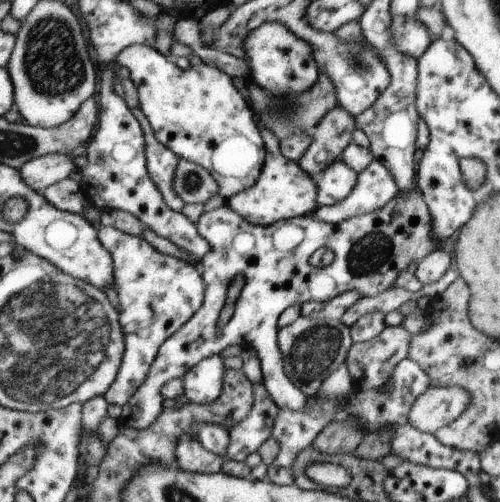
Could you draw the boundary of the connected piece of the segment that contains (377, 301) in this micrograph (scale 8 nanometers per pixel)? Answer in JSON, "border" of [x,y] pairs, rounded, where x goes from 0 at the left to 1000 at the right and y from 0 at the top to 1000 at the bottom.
{"border":[[[796,570],[776,572],[772,580],[760,582],[758,588],[742,592],[720,592],[704,614],[692,620],[684,639],[692,649],[704,653],[704,645],[724,629],[724,625],[744,625],[744,622],[764,622],[772,625],[792,618],[804,604],[830,598],[838,586],[812,582]]]}

